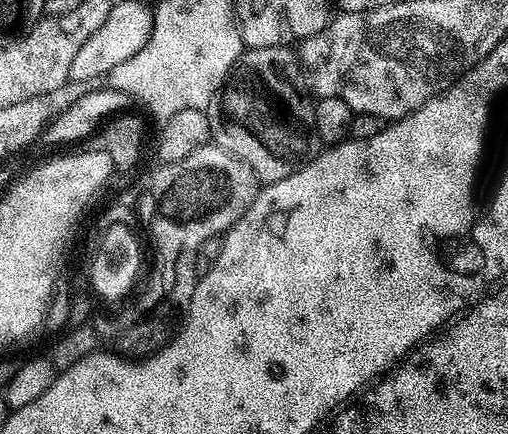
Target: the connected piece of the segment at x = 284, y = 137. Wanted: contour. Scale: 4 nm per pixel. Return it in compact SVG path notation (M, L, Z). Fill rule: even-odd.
M287 47L241 51L219 92L207 108L215 147L224 148L247 166L257 181L271 182L294 174L321 151L316 135L314 104L292 85L284 64L293 63Z

